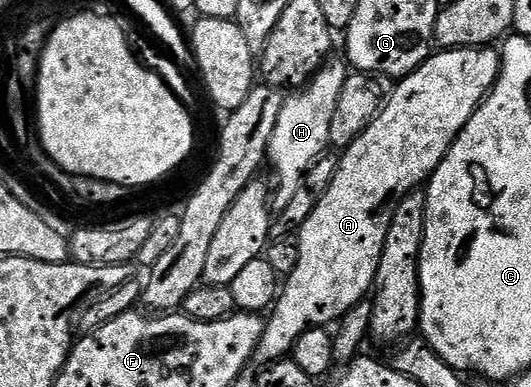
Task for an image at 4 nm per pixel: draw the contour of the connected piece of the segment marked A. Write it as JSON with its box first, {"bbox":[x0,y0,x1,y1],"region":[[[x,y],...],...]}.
{"bbox":[256,46,501,365],"region":[[[492,46],[488,47],[455,47],[452,49],[441,49],[436,53],[430,54],[424,63],[418,65],[413,72],[406,75],[394,86],[393,92],[389,94],[389,99],[385,103],[385,107],[375,117],[375,121],[371,121],[371,125],[365,130],[360,137],[354,141],[350,147],[344,148],[340,152],[337,160],[337,172],[331,181],[331,185],[327,189],[327,193],[323,193],[323,197],[315,205],[315,209],[311,213],[311,217],[307,217],[307,221],[302,225],[301,230],[297,232],[295,238],[299,245],[299,265],[295,265],[295,269],[284,280],[283,286],[280,288],[277,301],[273,304],[265,319],[265,329],[263,337],[257,346],[256,362],[261,365],[268,365],[278,359],[284,359],[292,352],[295,341],[299,341],[299,337],[303,337],[303,333],[309,327],[324,327],[336,324],[348,311],[356,305],[361,299],[366,298],[374,290],[377,282],[377,270],[379,269],[379,257],[383,253],[383,241],[387,241],[387,229],[391,229],[391,217],[395,213],[395,209],[399,205],[401,198],[407,193],[418,190],[432,175],[443,161],[443,157],[451,149],[451,145],[459,137],[459,133],[467,125],[467,121],[475,113],[477,106],[484,101],[490,89],[495,85],[497,74],[501,68],[501,56]]]}

